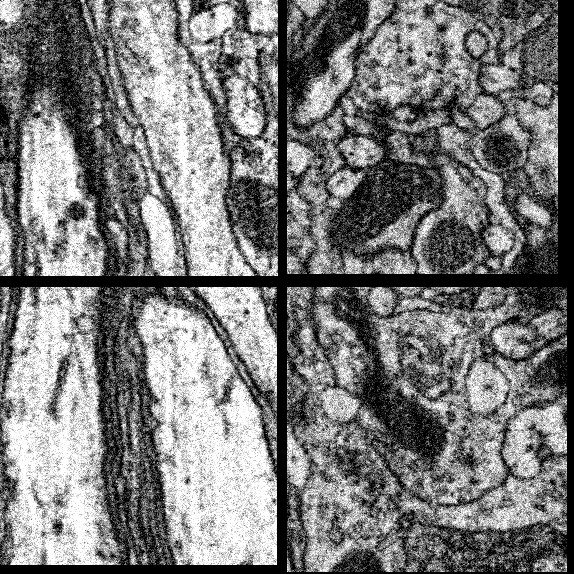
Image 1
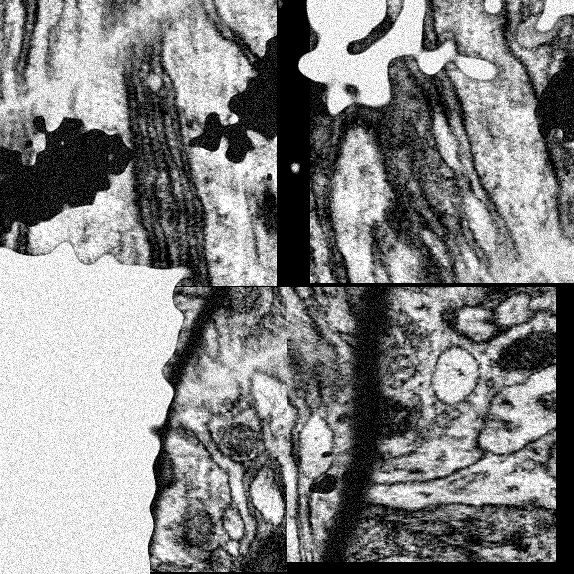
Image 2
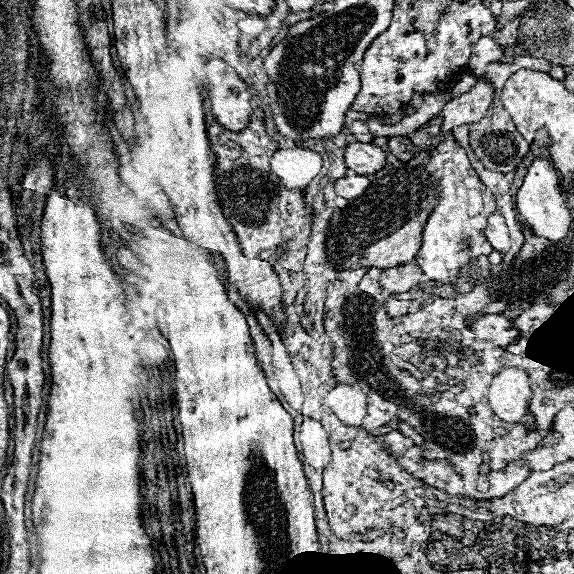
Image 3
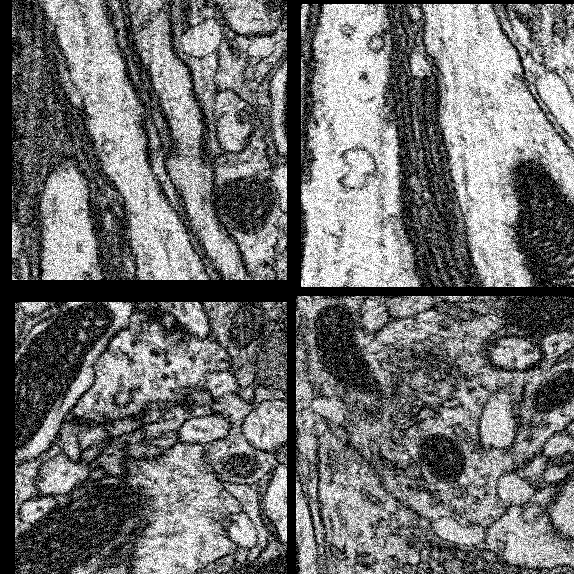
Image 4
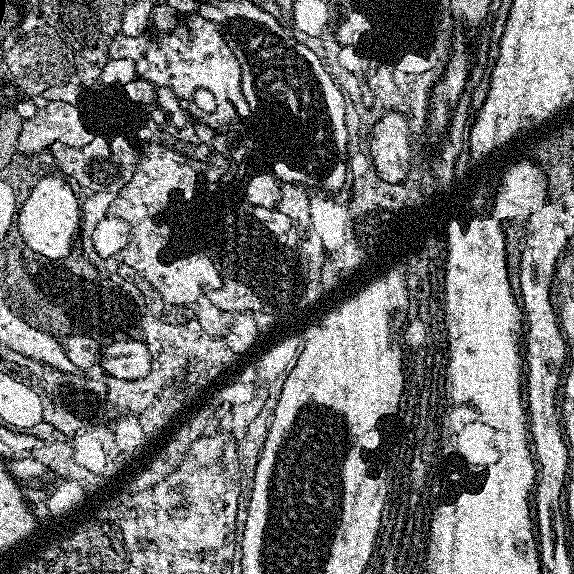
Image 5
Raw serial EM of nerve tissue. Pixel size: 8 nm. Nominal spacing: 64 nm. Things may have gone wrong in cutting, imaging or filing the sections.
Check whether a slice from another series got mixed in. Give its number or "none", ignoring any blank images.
none

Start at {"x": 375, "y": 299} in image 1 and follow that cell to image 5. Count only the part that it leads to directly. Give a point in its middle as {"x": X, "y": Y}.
{"x": 240, "y": 337}

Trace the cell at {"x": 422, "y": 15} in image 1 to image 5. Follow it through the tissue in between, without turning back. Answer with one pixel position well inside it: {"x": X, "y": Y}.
{"x": 194, "y": 56}

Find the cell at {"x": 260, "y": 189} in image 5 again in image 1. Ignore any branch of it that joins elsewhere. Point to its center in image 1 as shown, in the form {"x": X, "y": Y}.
{"x": 361, "y": 152}

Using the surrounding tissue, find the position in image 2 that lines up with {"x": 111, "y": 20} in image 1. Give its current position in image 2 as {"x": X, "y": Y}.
{"x": 439, "y": 24}

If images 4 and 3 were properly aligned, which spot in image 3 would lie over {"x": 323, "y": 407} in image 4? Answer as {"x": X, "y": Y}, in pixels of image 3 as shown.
{"x": 329, "y": 400}

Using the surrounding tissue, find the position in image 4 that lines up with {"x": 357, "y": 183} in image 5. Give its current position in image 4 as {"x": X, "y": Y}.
{"x": 259, "y": 155}

